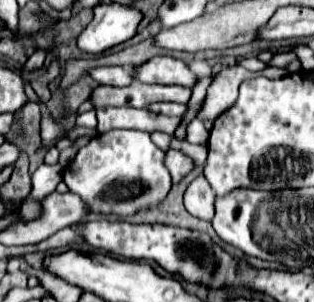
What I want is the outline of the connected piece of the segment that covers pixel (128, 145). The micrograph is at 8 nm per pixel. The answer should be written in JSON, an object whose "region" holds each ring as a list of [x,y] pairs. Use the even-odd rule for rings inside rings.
{"region":[[[108,130],[104,134],[96,134],[86,146],[82,146],[76,154],[76,158],[64,168],[64,182],[70,192],[78,194],[90,214],[106,216],[114,214],[118,218],[128,218],[134,216],[140,210],[152,210],[158,208],[160,202],[168,196],[172,180],[170,172],[164,164],[164,152],[152,142],[150,132],[140,132],[140,130]]]}

